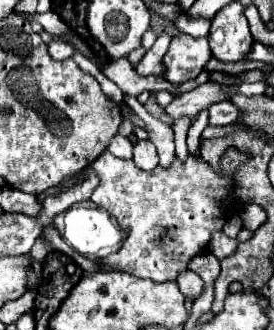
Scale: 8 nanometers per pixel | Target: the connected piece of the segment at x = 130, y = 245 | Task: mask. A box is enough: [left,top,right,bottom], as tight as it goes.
[90,147,250,283]

